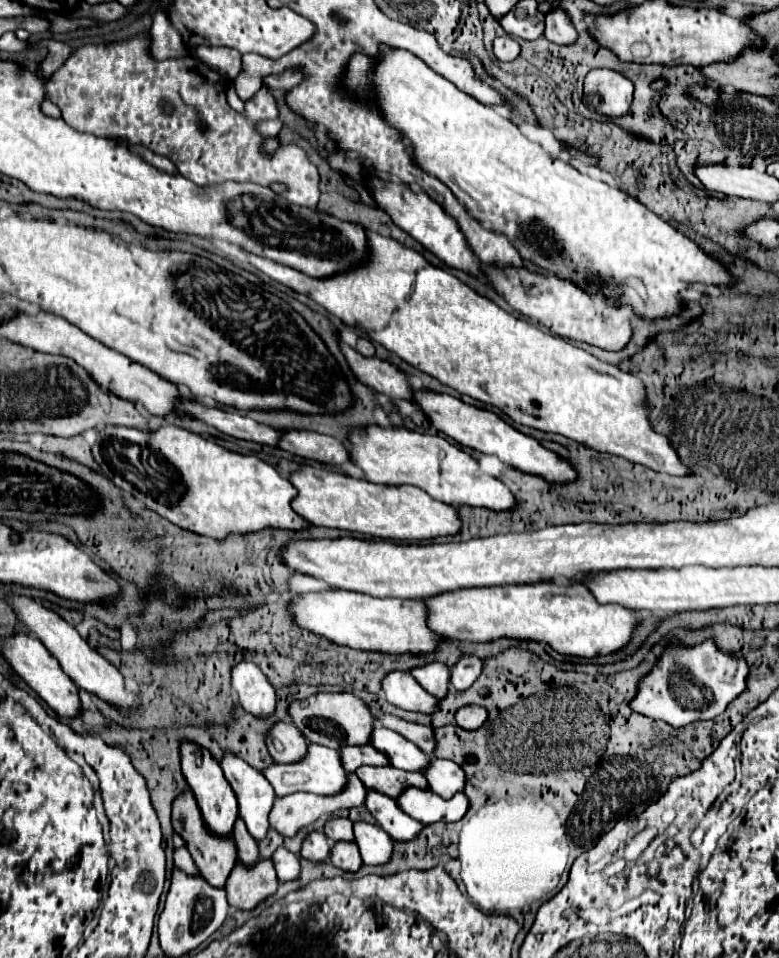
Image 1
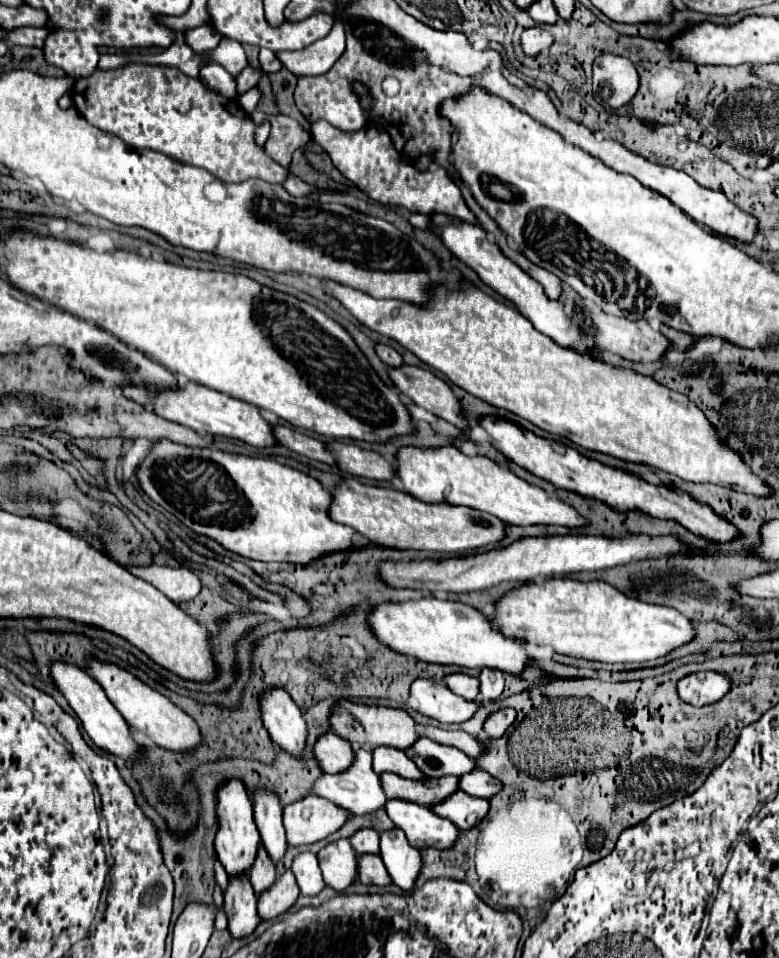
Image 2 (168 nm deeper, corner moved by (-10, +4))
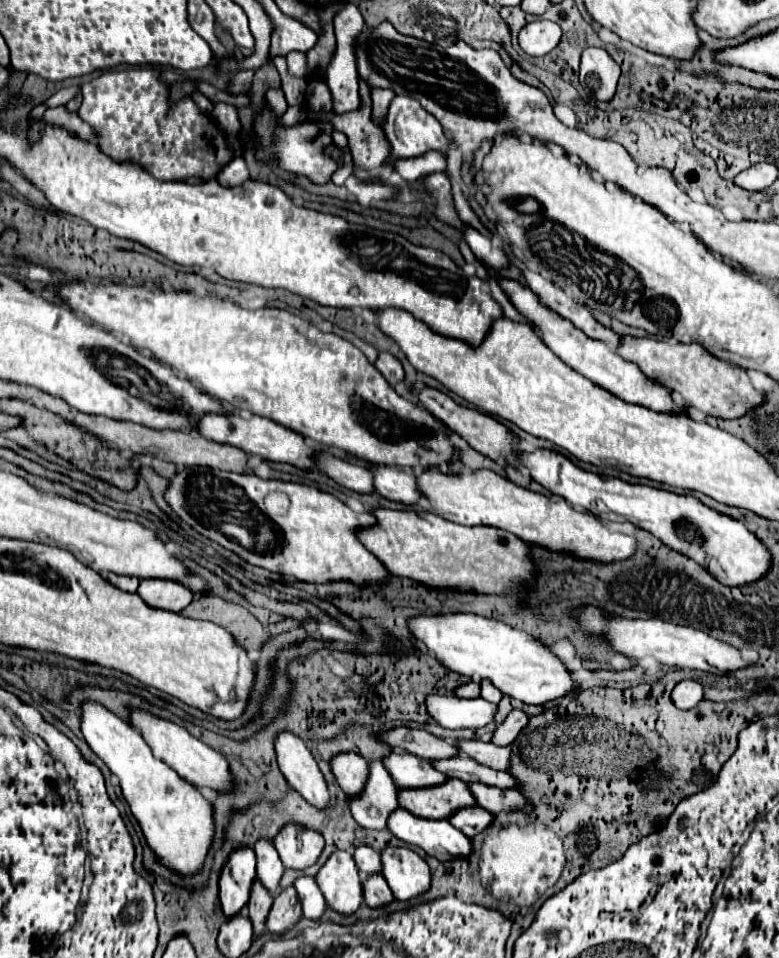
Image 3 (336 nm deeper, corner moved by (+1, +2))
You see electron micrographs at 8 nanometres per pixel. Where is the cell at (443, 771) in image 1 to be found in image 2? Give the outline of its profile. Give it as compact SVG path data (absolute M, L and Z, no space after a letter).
M480 769L480 771L470 771L468 775L462 775L460 789L472 797L490 799L492 795L496 795L502 789L502 783L498 779L494 779L490 773Z

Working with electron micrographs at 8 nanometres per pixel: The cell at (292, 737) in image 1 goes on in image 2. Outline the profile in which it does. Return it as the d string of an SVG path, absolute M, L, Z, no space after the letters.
M332 731L322 733L312 745L312 755L316 757L324 773L344 771L352 761L352 751L352 745L338 735L332 735Z

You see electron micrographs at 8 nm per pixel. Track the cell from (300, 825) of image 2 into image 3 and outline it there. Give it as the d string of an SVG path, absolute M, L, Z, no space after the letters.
M285 825L275 839L275 849L287 869L303 871L317 863L325 841L319 833L311 829L301 829L297 825Z

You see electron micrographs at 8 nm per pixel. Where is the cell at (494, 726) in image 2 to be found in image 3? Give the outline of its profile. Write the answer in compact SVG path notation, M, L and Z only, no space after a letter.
M515 709L509 713L505 723L495 731L493 743L495 745L511 745L519 737L519 733L529 725L529 715L521 709Z

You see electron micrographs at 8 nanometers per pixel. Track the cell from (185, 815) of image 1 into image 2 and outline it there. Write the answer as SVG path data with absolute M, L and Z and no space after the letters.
M248 875L228 879L228 887L224 891L224 911L228 915L228 931L232 937L246 937L256 929L260 917L256 913L256 893Z

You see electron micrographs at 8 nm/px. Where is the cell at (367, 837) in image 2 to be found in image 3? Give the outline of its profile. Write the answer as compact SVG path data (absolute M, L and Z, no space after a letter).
M369 845L357 847L353 853L353 859L355 859L359 871L363 871L365 875L381 873L381 855L379 855L379 851L373 851Z

